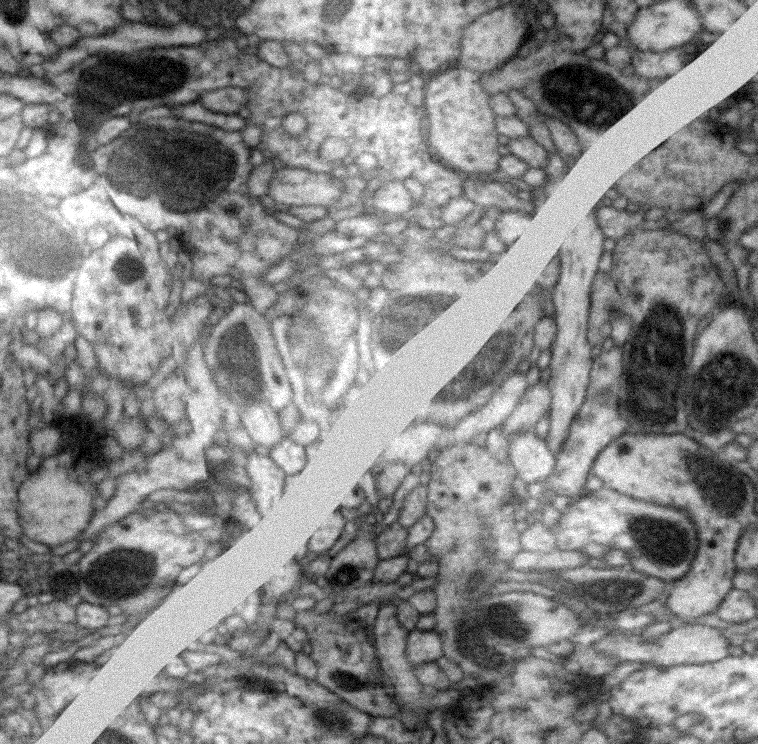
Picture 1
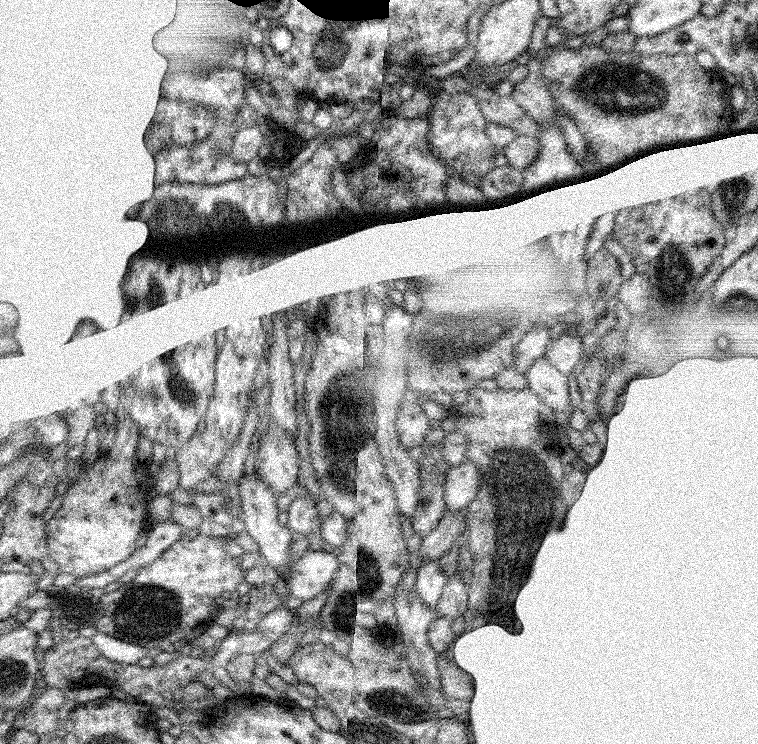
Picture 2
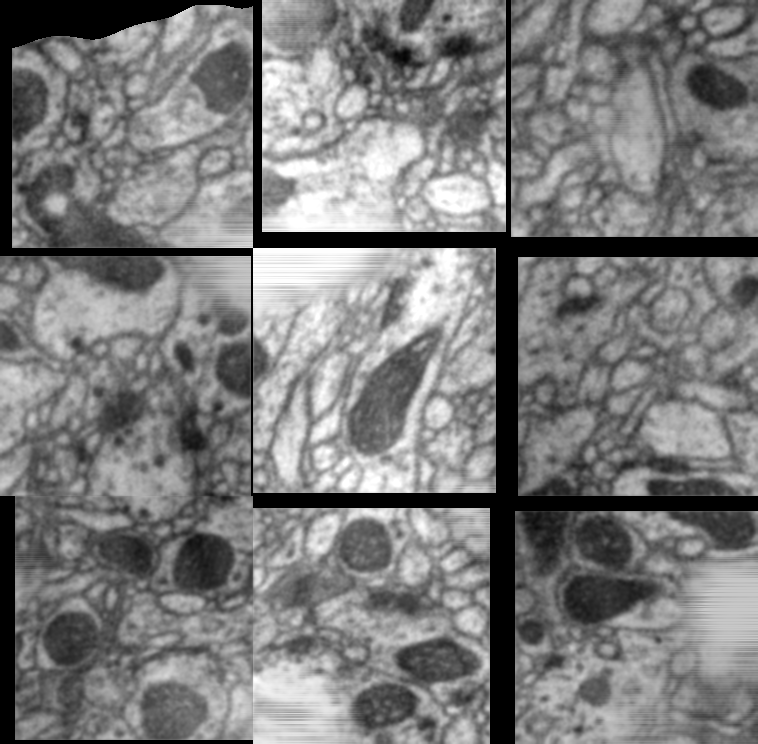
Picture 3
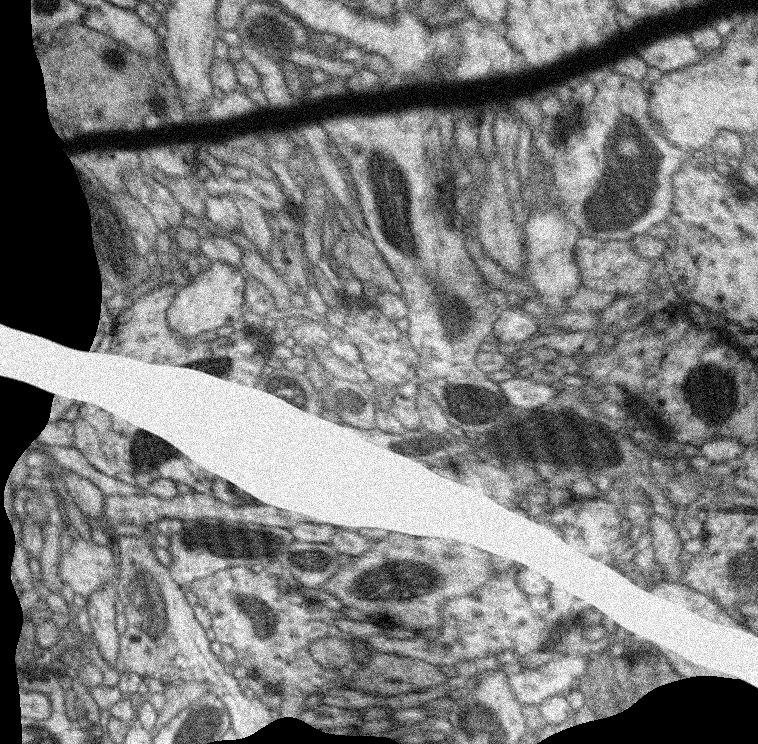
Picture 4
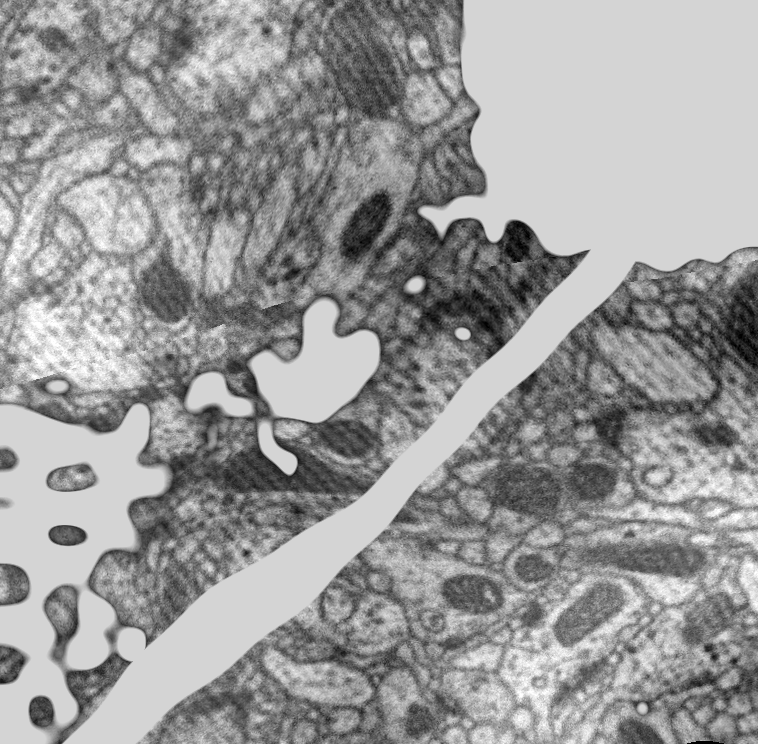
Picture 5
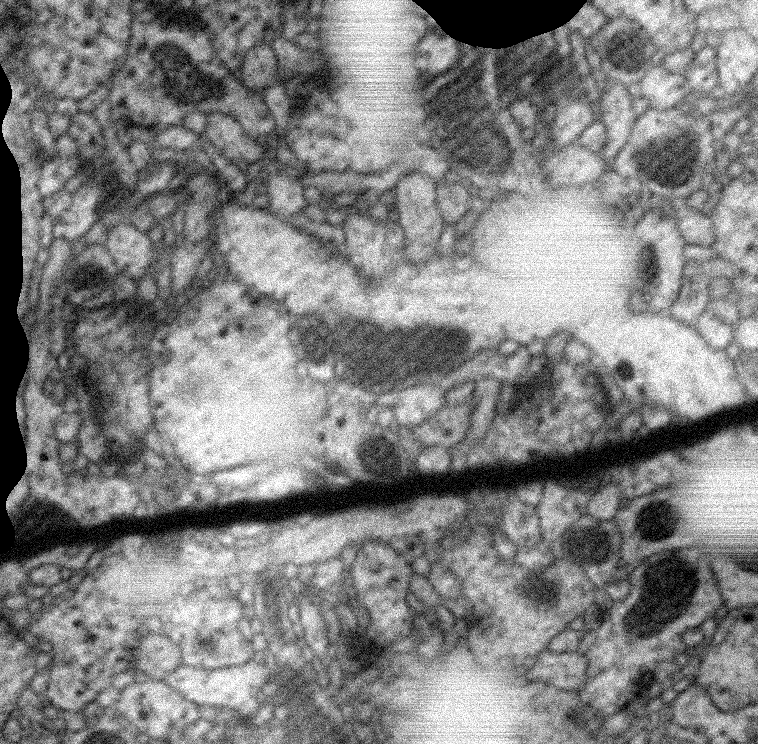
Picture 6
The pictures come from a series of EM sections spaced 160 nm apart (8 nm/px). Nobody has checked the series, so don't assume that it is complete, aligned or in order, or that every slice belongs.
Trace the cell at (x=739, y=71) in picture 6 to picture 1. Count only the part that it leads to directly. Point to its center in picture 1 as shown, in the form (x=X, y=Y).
(x=663, y=26)

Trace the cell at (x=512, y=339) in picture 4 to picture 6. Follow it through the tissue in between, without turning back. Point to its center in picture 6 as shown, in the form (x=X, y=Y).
(x=416, y=405)

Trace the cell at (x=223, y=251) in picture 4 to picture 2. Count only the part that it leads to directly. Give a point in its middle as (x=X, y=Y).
(x=565, y=353)

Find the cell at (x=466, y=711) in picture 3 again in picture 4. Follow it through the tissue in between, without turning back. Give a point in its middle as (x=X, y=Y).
(x=390, y=674)

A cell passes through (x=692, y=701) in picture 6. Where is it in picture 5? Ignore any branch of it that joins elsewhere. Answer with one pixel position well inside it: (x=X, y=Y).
(x=644, y=735)

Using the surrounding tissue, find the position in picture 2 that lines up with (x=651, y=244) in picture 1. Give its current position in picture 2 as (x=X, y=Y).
(x=660, y=205)

